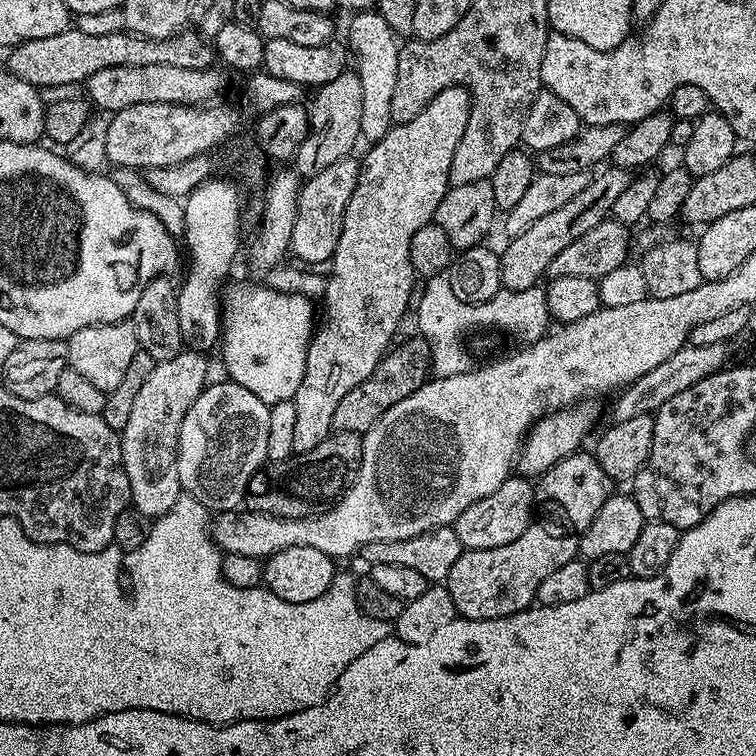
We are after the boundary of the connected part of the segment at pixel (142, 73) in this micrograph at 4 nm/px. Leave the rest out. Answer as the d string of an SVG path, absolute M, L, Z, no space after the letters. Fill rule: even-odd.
M107 68L98 70L86 81L86 96L97 109L111 114L142 102L191 104L204 106L215 101L224 88L223 71L217 70L145 70L143 68Z

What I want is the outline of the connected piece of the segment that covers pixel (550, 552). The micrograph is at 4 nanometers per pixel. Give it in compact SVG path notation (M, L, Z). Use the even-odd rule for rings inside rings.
M537 526L528 527L514 542L493 548L466 550L454 562L446 581L457 613L466 620L497 620L522 612L536 600L542 578L554 574L558 566L577 559L580 541L575 535L559 536Z

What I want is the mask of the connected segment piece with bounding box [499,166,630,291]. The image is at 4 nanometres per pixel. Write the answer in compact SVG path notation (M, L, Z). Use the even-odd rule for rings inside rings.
M615 166L609 169L609 172L602 173L597 180L596 177L589 179L586 190L574 194L574 198L570 198L566 206L558 206L558 210L538 218L534 226L526 226L526 230L522 230L522 234L518 234L518 238L514 238L514 242L510 242L510 246L499 253L500 283L503 287L518 291L539 285L545 279L550 262L554 262L554 257L561 250L566 250L570 242L582 238L582 234L594 230L594 226L611 217L615 200L621 196L622 190L626 190L630 172L629 169Z

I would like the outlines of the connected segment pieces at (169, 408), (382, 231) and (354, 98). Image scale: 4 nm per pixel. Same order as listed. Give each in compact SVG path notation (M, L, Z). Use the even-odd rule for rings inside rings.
M185 350L174 358L153 363L150 378L146 378L142 390L138 390L138 398L134 398L134 407L130 409L130 419L120 433L122 462L132 495L131 507L150 518L166 515L182 495L176 447L180 445L186 410L190 410L198 394L209 383L208 359L203 352Z
M464 88L442 90L442 94L435 96L417 116L393 123L388 133L362 156L358 184L354 186L354 194L346 206L342 234L330 261L332 273L329 271L326 276L326 290L322 297L324 321L321 324L319 321L308 344L306 370L294 400L294 410L298 410L298 418L294 421L296 454L314 450L318 442L332 435L334 410L338 410L338 402L342 402L350 390L377 375L381 360L397 339L396 327L403 322L407 312L409 315L414 300L410 238L414 238L422 226L433 223L438 202L442 202L448 193L450 162L454 162L454 150L458 150L458 142L462 142L462 134L466 130L469 103L468 91Z
M346 70L334 78L334 82L326 82L315 89L313 96L316 97L308 108L308 133L294 157L295 171L304 178L326 170L326 166L349 155L353 151L352 147L361 139L362 85L355 71Z

